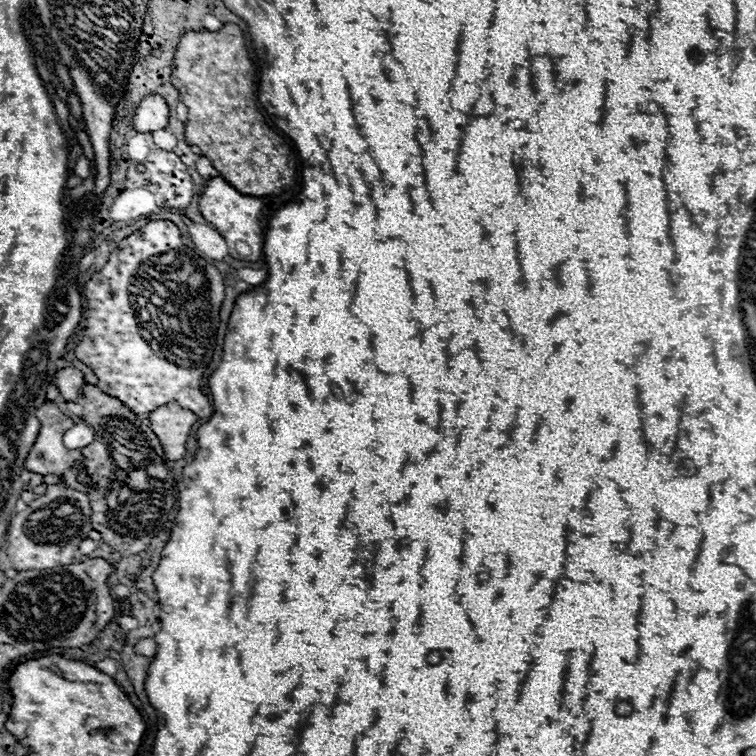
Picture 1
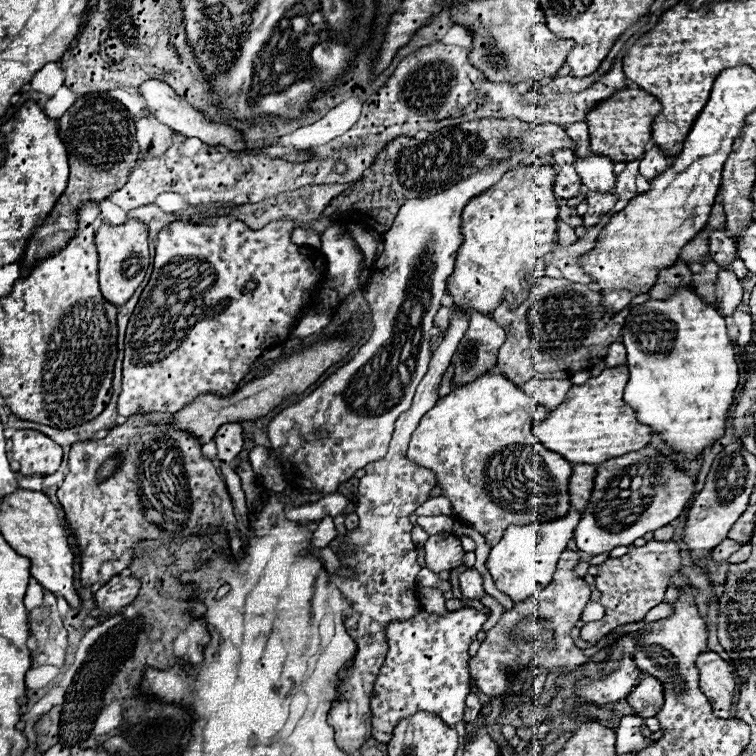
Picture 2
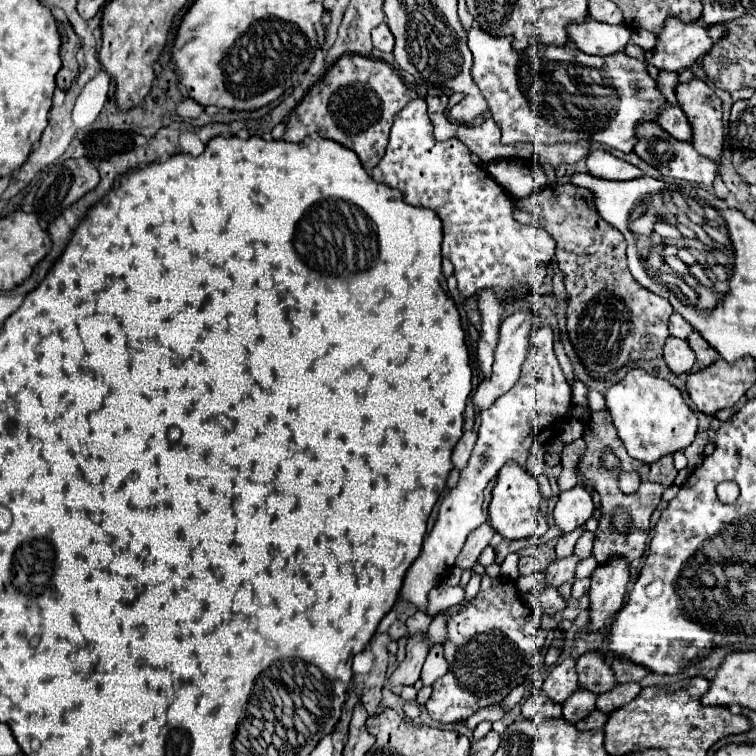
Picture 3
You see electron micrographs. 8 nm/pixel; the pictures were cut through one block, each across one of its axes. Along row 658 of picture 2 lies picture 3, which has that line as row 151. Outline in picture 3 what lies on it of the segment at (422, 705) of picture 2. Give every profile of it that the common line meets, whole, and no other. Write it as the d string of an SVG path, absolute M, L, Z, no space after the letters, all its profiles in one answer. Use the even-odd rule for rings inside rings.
M422 98L408 102L408 106L404 106L400 114L394 116L386 154L372 170L372 178L376 182L384 182L392 188L402 190L408 204L430 208L438 214L444 230L442 256L454 264L458 290L464 298L472 298L484 288L494 288L498 298L506 298L510 292L514 294L518 286L528 286L532 294L538 294L538 288L544 284L546 278L548 262L554 256L554 238L538 226L522 226L514 220L512 212L516 208L516 202L502 190L500 184L496 184L496 180L486 170L478 168L472 162L470 150L460 140L448 138L440 142L434 138L432 122L426 114L426 102Z

